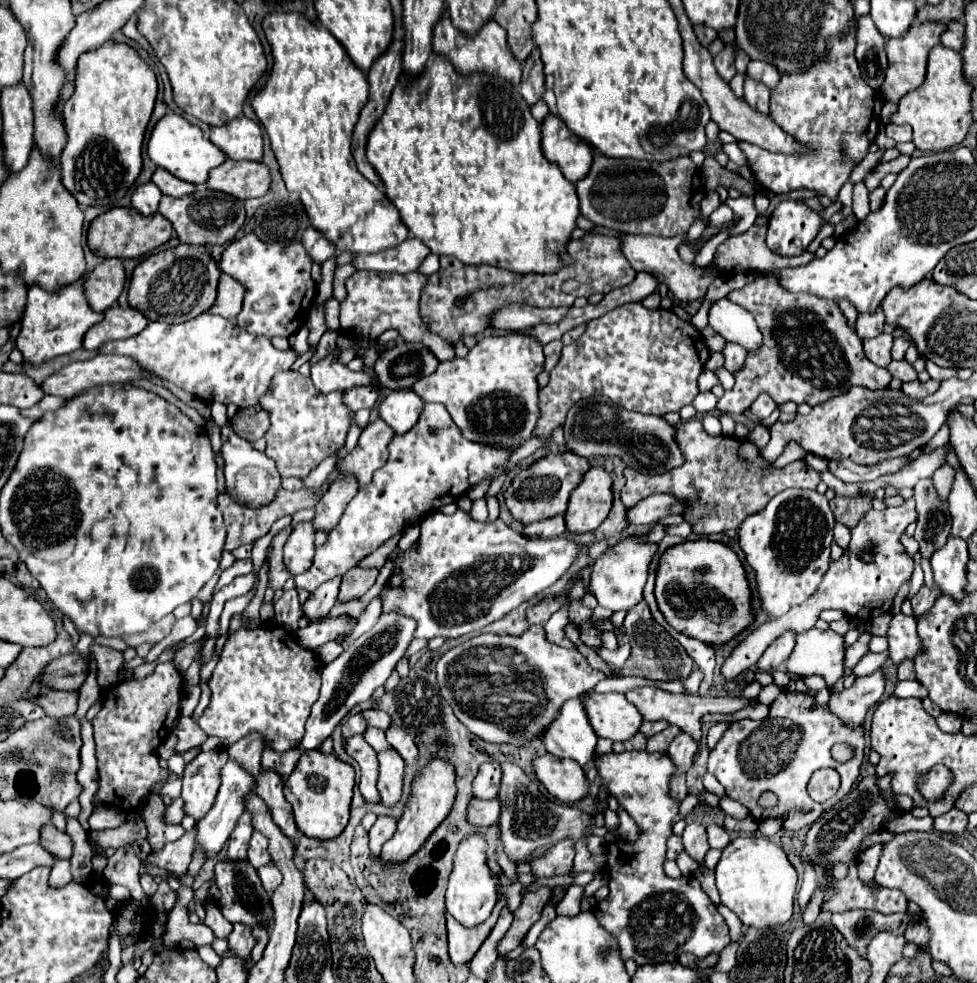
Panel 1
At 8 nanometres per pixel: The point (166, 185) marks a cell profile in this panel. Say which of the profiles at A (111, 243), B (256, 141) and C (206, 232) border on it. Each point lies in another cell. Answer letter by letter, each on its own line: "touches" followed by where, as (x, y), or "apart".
A: apart
B: apart
C: touches (181, 197)

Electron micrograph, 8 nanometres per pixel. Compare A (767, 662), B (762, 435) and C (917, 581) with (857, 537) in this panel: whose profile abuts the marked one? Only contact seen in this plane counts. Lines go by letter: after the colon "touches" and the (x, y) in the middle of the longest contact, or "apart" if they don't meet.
A: touches (772, 641)
B: apart
C: touches (913, 568)

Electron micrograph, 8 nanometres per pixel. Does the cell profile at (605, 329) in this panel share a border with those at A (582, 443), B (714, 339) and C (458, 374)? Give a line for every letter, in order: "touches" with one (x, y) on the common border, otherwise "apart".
A: touches (614, 403)
B: touches (704, 341)
C: touches (539, 412)

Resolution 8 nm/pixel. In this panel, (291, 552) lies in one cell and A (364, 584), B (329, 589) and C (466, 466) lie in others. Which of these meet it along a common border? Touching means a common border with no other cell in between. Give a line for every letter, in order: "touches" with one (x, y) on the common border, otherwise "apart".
A: apart
B: apart
C: touches (310, 564)

